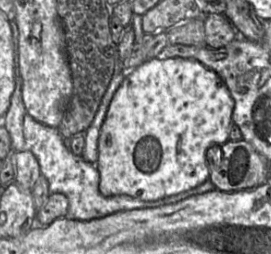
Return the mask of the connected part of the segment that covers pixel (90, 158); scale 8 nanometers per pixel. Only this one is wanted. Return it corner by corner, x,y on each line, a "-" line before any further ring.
114,72
95,117
85,132
85,148
82,156
76,156
69,150
65,144
65,139
63,139
61,136
58,128
45,126
37,122
27,113
24,116
23,135
26,150
30,151
37,159
41,175
43,175
48,181
50,194
62,193
68,198
69,207
65,216
68,219
89,221
93,219
104,218
108,215
122,211
161,207
168,204
174,204
190,196
203,194
215,189
214,184
210,181
210,179
208,179
195,188
156,201
143,201
127,195
104,197
100,193
100,175
96,168
96,163
98,160
98,140
109,105
116,91
119,89
124,78
126,77
126,73
127,72

